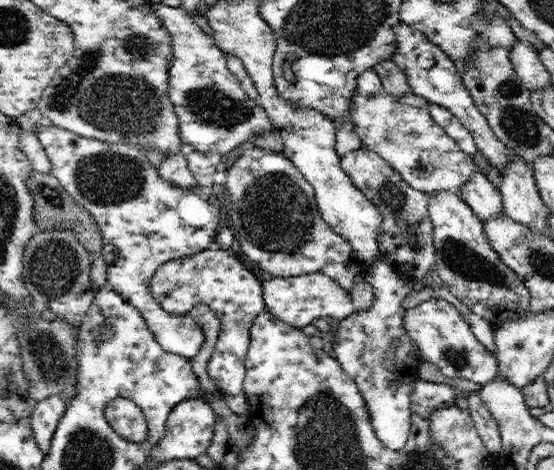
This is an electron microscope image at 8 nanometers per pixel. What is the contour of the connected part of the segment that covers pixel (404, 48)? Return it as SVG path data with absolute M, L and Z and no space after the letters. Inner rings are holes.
M401 22L394 28L394 33L396 33L396 52L392 54L392 59L405 72L412 92L428 99L430 103L446 107L454 116L458 117L458 120L473 136L477 150L481 150L493 166L502 170L507 163L508 148L494 134L487 118L475 105L472 95L463 82L461 69L458 68L458 65L448 57L448 54L440 46L428 40L422 31Z

